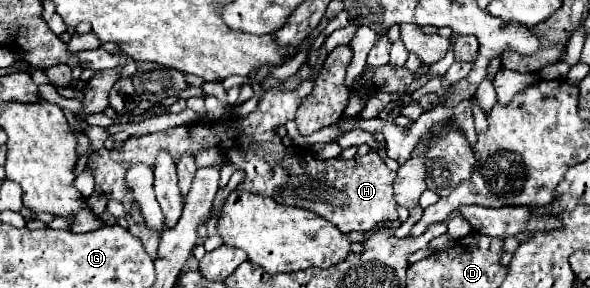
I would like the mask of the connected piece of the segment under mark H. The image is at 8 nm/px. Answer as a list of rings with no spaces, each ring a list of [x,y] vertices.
[[[313,81],[301,83],[299,89],[293,93],[281,93],[279,89],[265,91],[263,99],[259,101],[257,109],[245,117],[231,117],[225,119],[225,123],[215,121],[195,121],[189,125],[181,125],[175,129],[151,133],[145,137],[129,137],[125,143],[121,143],[115,149],[99,149],[89,157],[89,167],[95,173],[95,183],[105,191],[107,199],[117,199],[123,203],[127,211],[127,223],[129,231],[141,239],[145,251],[151,255],[151,259],[157,257],[157,245],[159,245],[159,231],[153,231],[145,225],[145,219],[141,217],[141,211],[135,205],[135,199],[129,195],[129,185],[125,181],[125,173],[135,163],[145,163],[149,167],[155,167],[155,157],[159,151],[169,151],[173,157],[173,163],[179,163],[181,155],[189,153],[195,155],[199,149],[217,147],[225,153],[227,163],[231,163],[235,169],[243,171],[243,181],[237,189],[249,191],[253,195],[265,195],[275,199],[277,203],[289,205],[289,207],[301,207],[307,211],[313,211],[319,217],[325,217],[333,225],[341,229],[341,233],[361,231],[367,233],[375,229],[379,223],[385,221],[397,221],[397,209],[395,209],[395,197],[393,197],[393,179],[395,171],[391,171],[377,153],[369,153],[365,157],[355,155],[353,159],[319,159],[313,157],[313,153],[301,153],[301,147],[285,147],[281,145],[281,137],[275,135],[275,129],[295,119],[295,111],[301,103],[301,99],[311,91]]]

